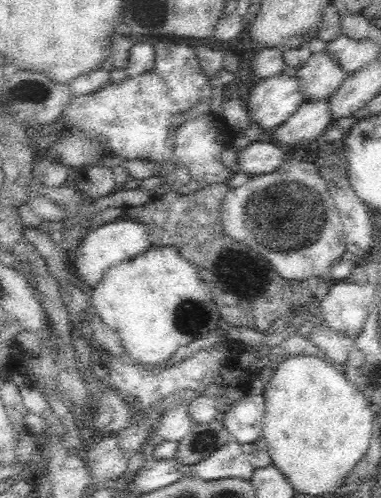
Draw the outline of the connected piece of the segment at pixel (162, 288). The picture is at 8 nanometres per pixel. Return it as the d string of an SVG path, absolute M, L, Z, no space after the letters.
M151 246L140 256L112 266L98 286L93 288L90 302L95 314L118 335L123 352L134 364L145 367L160 366L172 358L180 346L186 346L200 338L200 334L218 328L220 322L220 310L206 290L206 284L198 278L196 268L182 259L178 250L166 246Z

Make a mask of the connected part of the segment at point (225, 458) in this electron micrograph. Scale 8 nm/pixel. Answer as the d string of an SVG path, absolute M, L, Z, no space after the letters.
M232 440L226 442L224 446L215 450L208 458L197 462L191 466L191 474L188 477L194 477L203 481L218 481L221 478L241 478L242 480L249 480L254 472L254 467L248 463L244 451L241 449L241 444Z

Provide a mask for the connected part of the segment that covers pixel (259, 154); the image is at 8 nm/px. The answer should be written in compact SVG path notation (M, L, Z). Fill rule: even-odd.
M269 138L251 142L243 150L237 152L236 170L249 176L270 174L285 160L283 147Z

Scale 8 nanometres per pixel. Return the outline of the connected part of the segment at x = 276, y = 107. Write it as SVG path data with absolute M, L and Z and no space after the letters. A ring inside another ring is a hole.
M286 71L279 75L260 78L250 90L246 108L248 109L251 123L258 125L262 132L267 135L274 127L286 122L304 101L304 93L300 89L300 81L296 79L293 72Z

